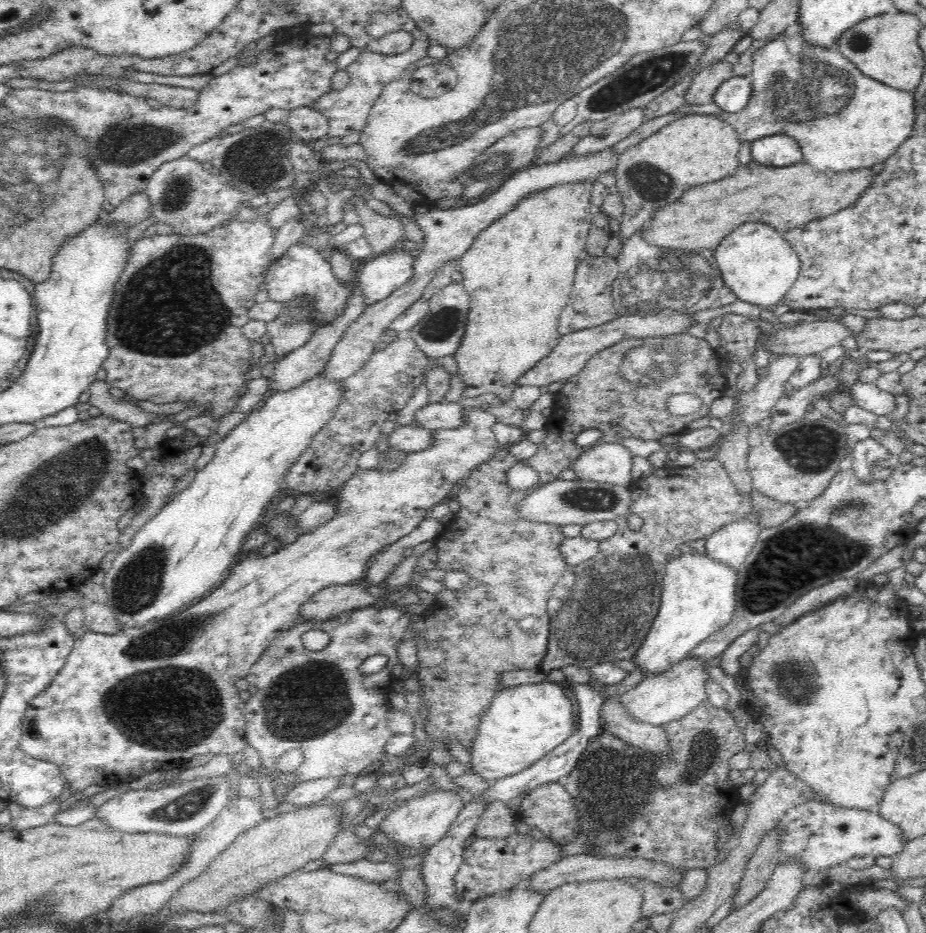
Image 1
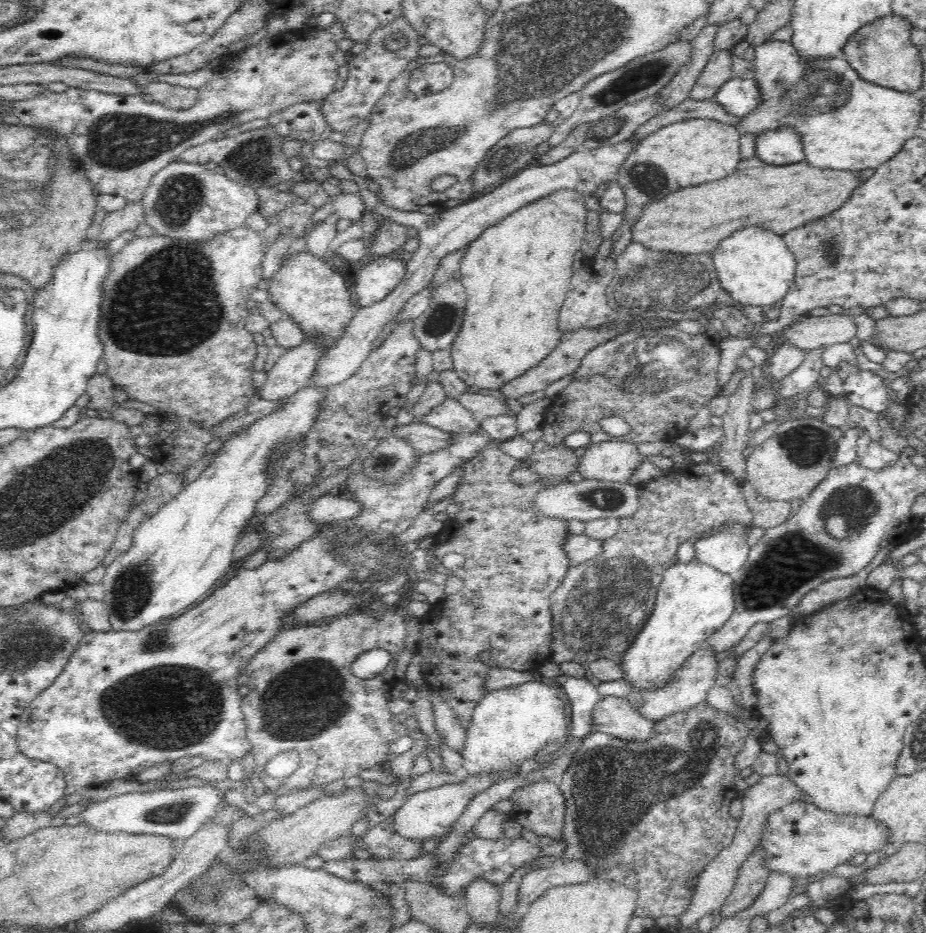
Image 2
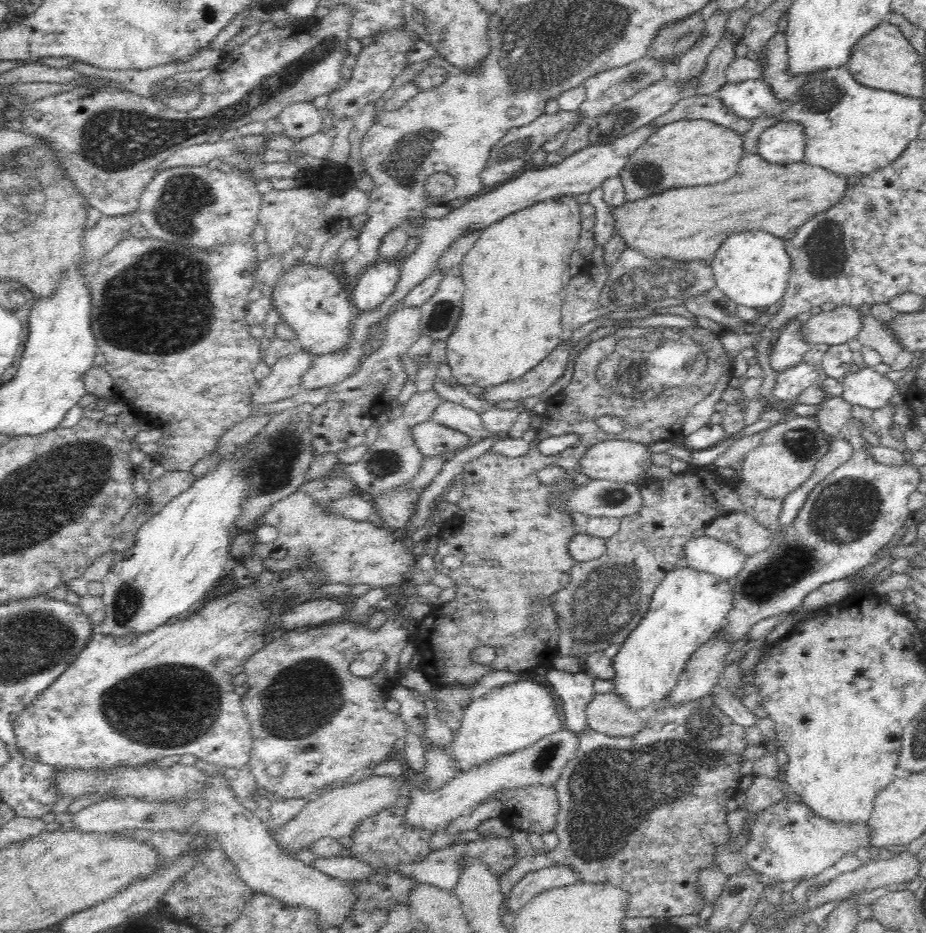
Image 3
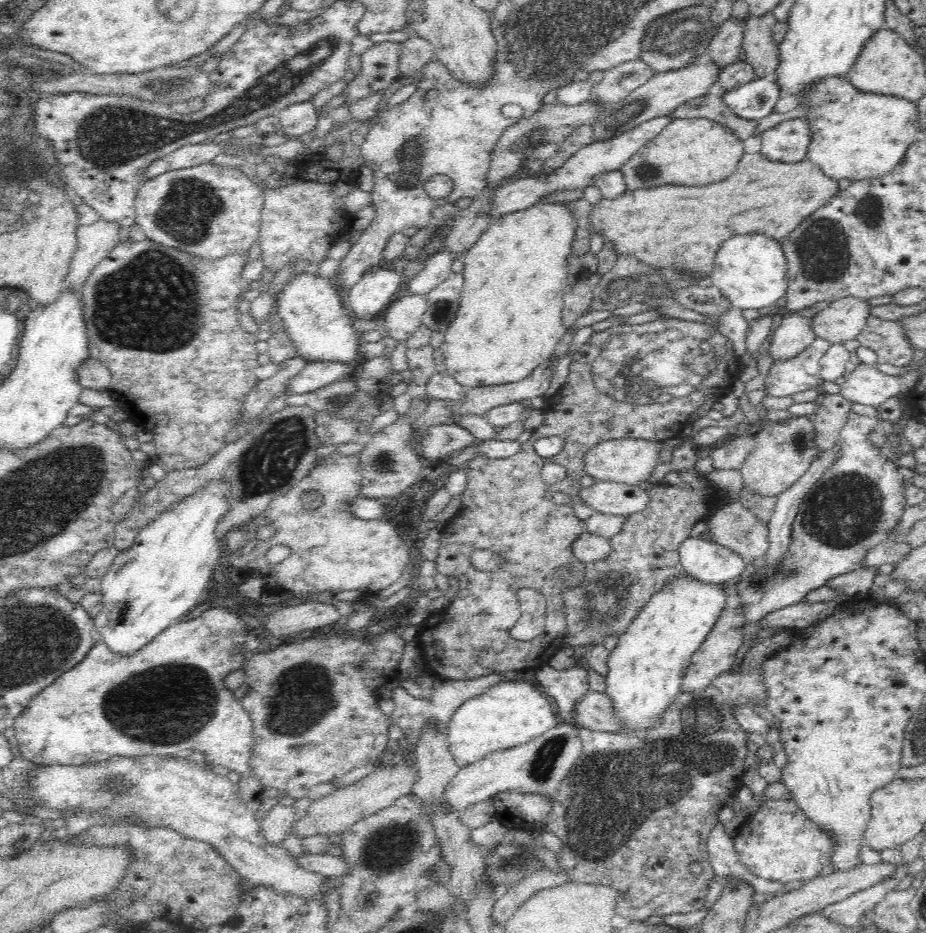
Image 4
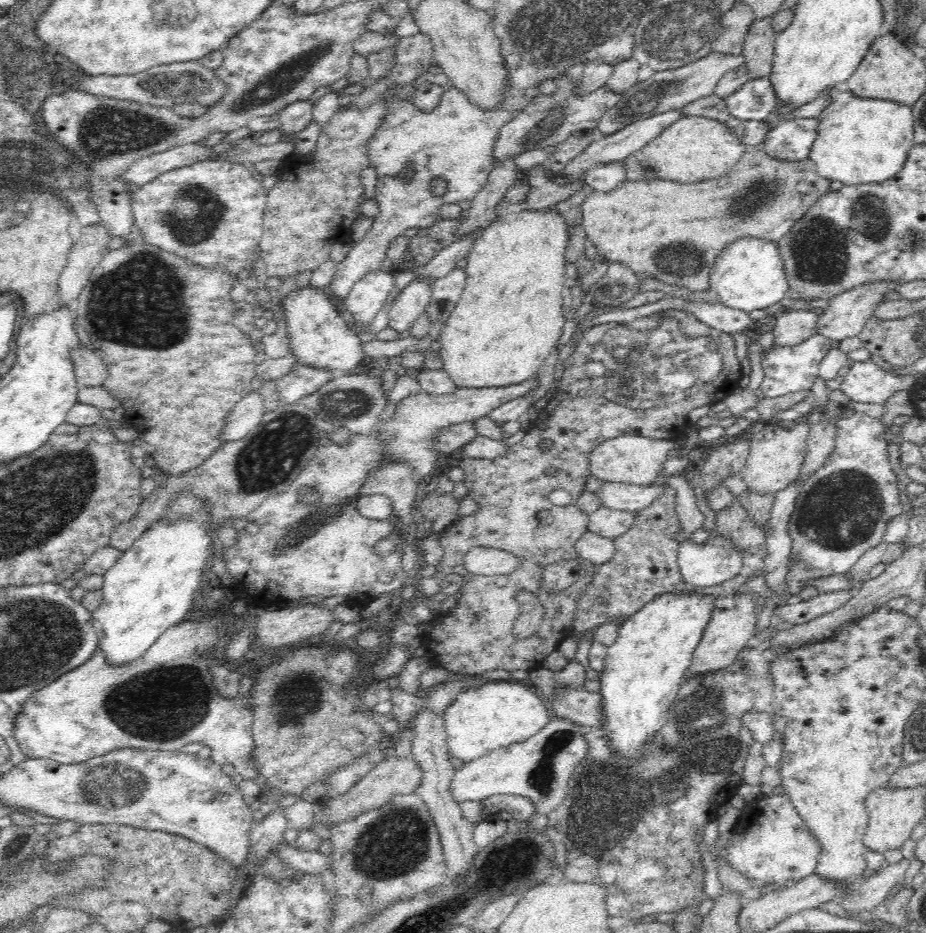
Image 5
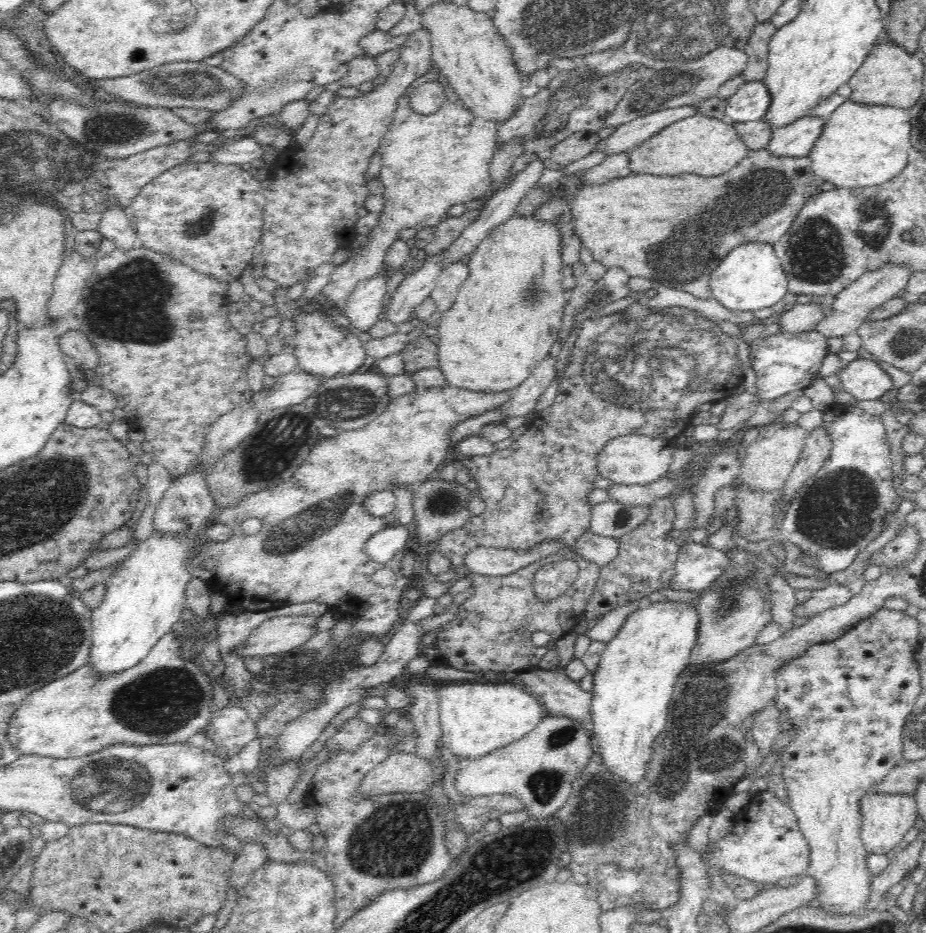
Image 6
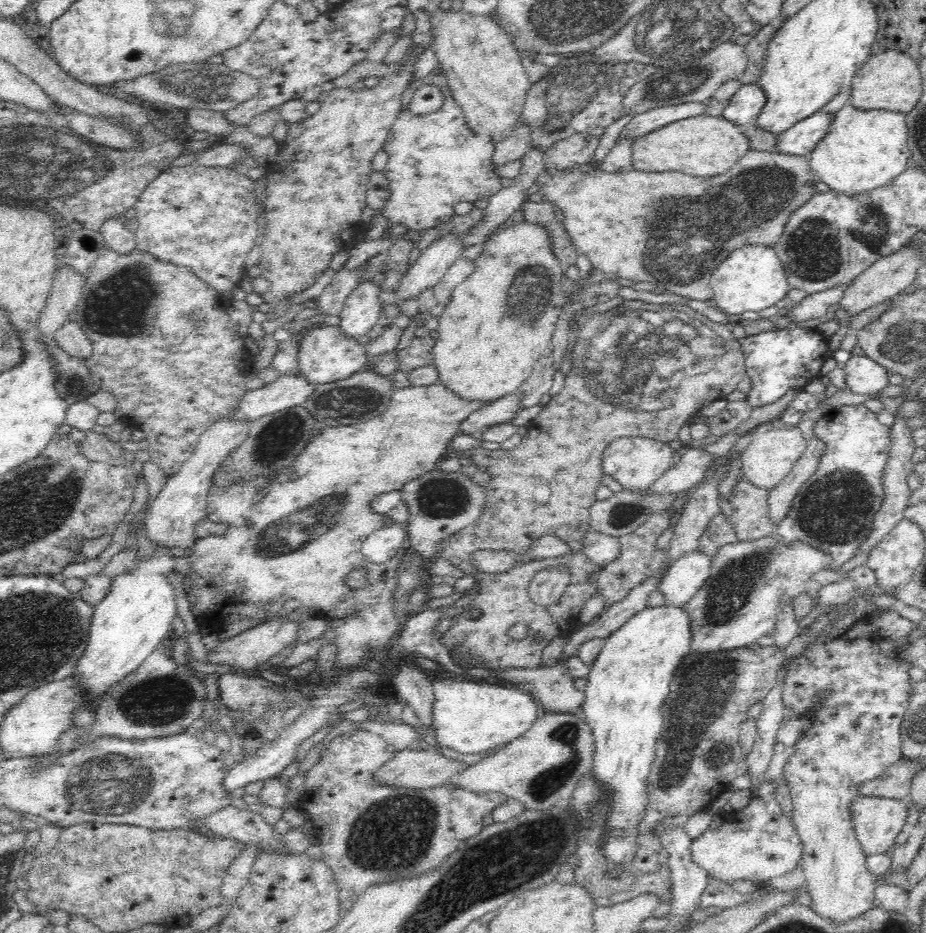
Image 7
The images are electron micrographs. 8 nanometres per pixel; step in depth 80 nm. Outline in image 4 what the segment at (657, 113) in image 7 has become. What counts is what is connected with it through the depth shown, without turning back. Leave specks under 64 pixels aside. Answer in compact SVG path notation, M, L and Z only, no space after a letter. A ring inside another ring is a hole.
M670 115L653 118L640 126L634 126L632 130L623 134L611 137L607 140L594 141L592 144L581 148L570 156L559 169L542 171L540 177L526 177L512 180L510 183L501 186L492 196L492 210L490 215L496 218L500 215L513 213L516 211L530 208L541 202L541 198L557 190L584 190L587 186L594 184L594 177L603 172L621 170L622 166L638 152L643 146L646 146L650 140L662 133L672 122Z

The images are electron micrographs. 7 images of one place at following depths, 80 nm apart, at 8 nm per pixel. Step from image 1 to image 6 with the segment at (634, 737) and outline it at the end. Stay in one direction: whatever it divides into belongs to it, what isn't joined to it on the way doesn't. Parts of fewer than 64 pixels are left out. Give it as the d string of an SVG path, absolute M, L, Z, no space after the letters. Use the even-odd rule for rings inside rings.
M575 632L568 633L557 642L556 649L560 652L561 661L555 669L544 670L536 668L534 671L518 672L517 677L520 682L524 684L522 688L525 688L528 693L542 701L546 714L552 716L566 716L588 725L592 718L590 703L592 702L593 694L582 690L579 687L579 683L570 679L565 671L566 666L568 666L568 663L573 659L577 636Z

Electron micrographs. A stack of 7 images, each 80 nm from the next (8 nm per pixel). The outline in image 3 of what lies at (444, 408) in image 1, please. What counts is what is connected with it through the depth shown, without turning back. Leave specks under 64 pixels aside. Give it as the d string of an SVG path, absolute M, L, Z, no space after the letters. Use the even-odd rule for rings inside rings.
M444 401L434 411L430 420L466 434L472 442L490 436L490 430L482 422L480 413L458 405L456 402Z

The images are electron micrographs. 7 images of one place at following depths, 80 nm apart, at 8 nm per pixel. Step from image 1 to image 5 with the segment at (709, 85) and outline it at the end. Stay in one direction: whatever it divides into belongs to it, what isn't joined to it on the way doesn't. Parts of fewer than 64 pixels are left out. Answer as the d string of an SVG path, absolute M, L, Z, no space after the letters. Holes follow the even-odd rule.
M735 1L732 8L721 15L722 34L712 42L710 52L716 51L735 55L742 53L750 24L754 20L752 8L745 1Z

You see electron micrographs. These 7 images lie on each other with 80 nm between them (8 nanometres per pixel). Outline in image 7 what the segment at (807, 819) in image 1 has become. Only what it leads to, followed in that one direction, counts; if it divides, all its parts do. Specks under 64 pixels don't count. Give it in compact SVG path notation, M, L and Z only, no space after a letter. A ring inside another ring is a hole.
M781 778L761 785L746 808L728 812L718 828L708 828L690 846L692 861L706 869L710 879L720 879L728 885L736 880L764 882L784 876L801 866L804 851L793 817L786 817L776 801L776 784Z

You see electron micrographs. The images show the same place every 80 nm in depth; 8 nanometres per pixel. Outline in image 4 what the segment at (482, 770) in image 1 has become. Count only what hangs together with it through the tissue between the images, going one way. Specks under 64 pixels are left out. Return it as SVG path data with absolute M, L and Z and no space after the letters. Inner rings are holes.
M504 680L487 688L482 694L469 698L454 714L448 723L447 739L449 751L459 767L468 766L491 752L501 751L529 743L537 736L550 730L560 720L556 717L554 705L532 682Z

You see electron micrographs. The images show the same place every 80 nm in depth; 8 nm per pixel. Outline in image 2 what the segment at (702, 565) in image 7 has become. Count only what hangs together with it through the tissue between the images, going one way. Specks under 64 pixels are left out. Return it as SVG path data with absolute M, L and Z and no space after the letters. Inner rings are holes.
M733 523L718 534L699 538L694 542L695 561L730 575L742 570L751 549L745 541L746 529L747 525Z

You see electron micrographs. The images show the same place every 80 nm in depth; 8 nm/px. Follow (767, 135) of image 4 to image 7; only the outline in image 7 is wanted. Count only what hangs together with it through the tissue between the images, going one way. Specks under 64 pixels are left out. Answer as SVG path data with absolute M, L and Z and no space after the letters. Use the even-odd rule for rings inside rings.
M824 110L815 112L788 131L776 135L778 137L776 151L787 155L809 156L826 136L835 119L836 113L828 113Z

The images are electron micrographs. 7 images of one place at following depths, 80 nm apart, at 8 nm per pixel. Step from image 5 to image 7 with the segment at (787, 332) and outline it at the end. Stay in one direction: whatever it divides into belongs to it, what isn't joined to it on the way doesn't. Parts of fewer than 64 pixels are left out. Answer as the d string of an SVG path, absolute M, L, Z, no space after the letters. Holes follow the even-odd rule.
M849 284L835 286L825 291L807 294L805 299L800 301L798 305L791 308L789 315L792 318L791 326L795 326L797 322L805 322L813 319L827 319L828 308L832 304L839 304L840 298L844 296L846 288Z

